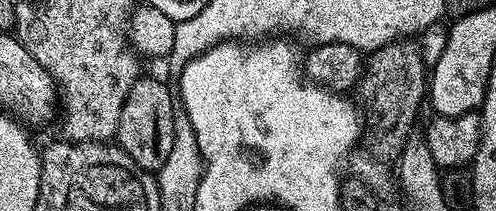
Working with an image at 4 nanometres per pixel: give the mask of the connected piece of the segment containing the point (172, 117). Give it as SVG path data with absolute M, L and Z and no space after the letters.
M142 77L131 85L127 101L123 101L123 113L119 113L119 125L115 136L116 146L121 147L135 161L137 167L156 173L161 170L163 161L171 154L171 145L175 141L175 121L178 116L173 112L175 95L161 79Z

